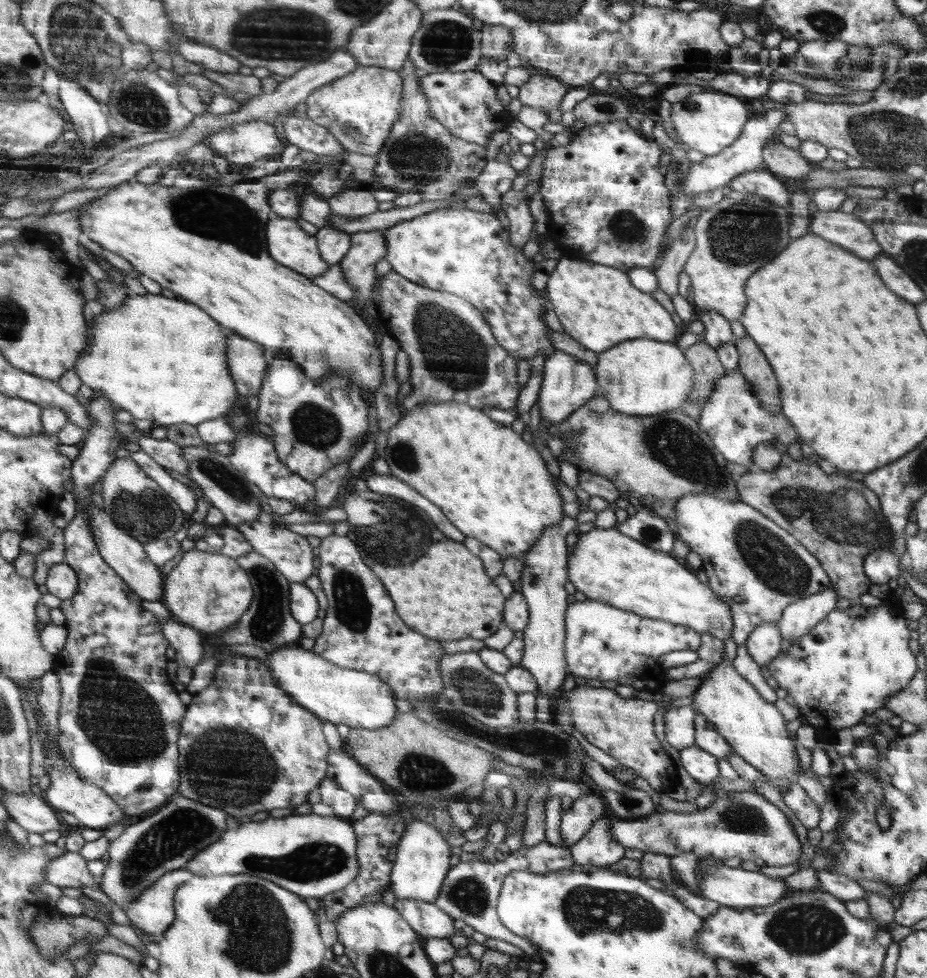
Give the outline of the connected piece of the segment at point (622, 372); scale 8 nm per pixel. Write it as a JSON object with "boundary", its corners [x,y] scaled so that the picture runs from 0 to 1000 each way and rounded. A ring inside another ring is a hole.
{"boundary":[[[684,347],[646,361],[642,380],[647,403],[662,418],[680,425],[712,424],[732,419],[746,400],[748,373],[738,366],[729,351]]]}

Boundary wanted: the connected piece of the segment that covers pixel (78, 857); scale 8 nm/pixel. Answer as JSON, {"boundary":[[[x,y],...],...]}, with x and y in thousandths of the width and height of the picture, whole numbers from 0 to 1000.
{"boundary":[[[71,870],[69,875],[59,877],[53,881],[50,892],[51,901],[67,908],[87,908],[88,905],[107,906],[109,902],[104,902],[104,898],[95,889],[95,879],[86,871]]]}

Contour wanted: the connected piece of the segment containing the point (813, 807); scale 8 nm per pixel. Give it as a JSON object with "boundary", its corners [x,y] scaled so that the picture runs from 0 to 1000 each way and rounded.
{"boundary":[[[854,800],[850,809],[845,813],[845,819],[857,830],[859,838],[867,847],[876,849],[883,845],[885,826],[860,800]]]}

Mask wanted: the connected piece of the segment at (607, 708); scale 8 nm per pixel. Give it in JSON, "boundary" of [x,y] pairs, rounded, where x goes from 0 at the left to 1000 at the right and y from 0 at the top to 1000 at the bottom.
{"boundary":[[[659,700],[649,703],[632,703],[624,701],[608,712],[602,714],[603,719],[598,723],[598,734],[613,749],[622,746],[636,761],[644,763],[647,767],[663,775],[671,783],[684,787],[684,789],[700,800],[708,810],[717,810],[723,806],[723,801],[729,798],[729,783],[724,774],[718,770],[712,758],[706,749],[706,734],[711,727],[711,722],[706,717],[693,715],[671,714]]]}

